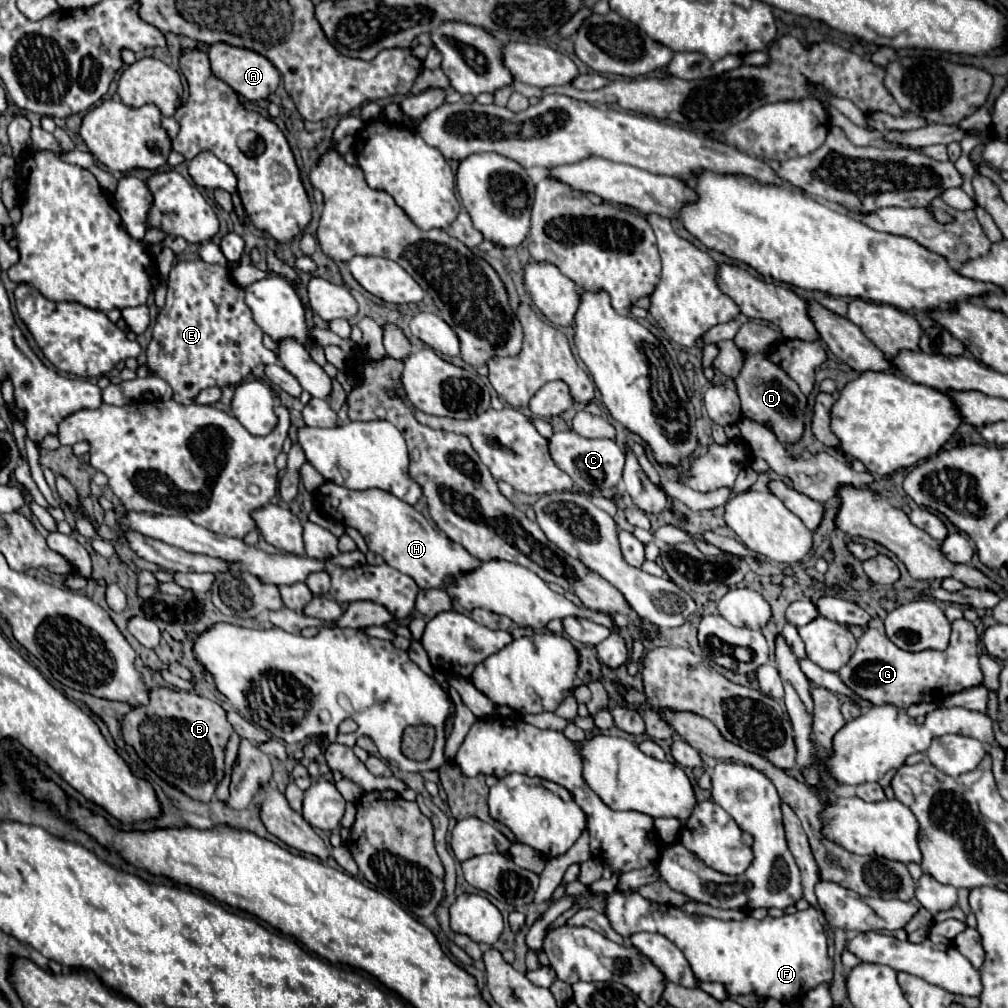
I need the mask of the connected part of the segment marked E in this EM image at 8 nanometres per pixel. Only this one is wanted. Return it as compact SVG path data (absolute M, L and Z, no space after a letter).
M203 260L177 262L169 274L167 302L159 310L153 338L147 346L147 368L153 376L163 378L173 388L173 400L179 404L191 404L195 396L209 386L237 386L241 384L255 366L275 362L277 356L265 350L261 328L253 322L251 310L245 304L245 292L233 282L227 268L219 264L207 264Z

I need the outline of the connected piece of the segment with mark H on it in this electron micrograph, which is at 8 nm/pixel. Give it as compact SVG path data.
M325 482L315 492L317 504L325 514L333 520L341 520L347 526L353 526L361 532L367 546L381 554L383 560L397 568L399 572L411 576L419 588L449 588L457 574L469 574L473 568L479 568L481 562L475 556L469 556L461 544L451 542L441 530L433 528L423 514L419 514L413 506L401 502L389 492L383 490L349 490L337 486L333 482Z

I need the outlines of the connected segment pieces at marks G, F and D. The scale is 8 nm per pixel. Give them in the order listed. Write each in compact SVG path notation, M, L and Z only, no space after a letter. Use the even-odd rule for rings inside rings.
M965 618L953 622L949 648L943 652L905 652L897 648L887 638L887 634L869 628L857 640L857 650L851 656L851 660L837 674L843 680L843 684L859 698L875 706L895 704L899 708L909 708L911 704L919 702L941 702L949 694L983 684L983 672L979 668L977 656L977 632L975 626Z
M619 890L607 894L605 898L605 914L609 918L609 924L617 934L623 938L629 938L637 932L657 932L669 938L689 960L695 976L701 982L719 982L725 986L725 990L731 996L745 996L749 992L761 996L761 998L775 998L775 1000L791 1000L801 1002L803 996L817 988L817 984L829 984L833 982L833 962L827 954L827 936L823 932L821 916L815 908L809 908L805 912L785 914L781 918L763 918L755 920L751 916L735 922L735 920L719 920L709 916L697 916L697 914L685 914L677 907L651 902L637 892L623 894Z
M745 322L733 338L735 346L741 352L745 352L743 368L741 368L739 376L735 378L735 384L737 384L739 398L741 398L743 414L747 418L753 418L759 422L769 422L775 436L783 444L787 444L787 442L797 442L803 434L803 428L805 428L803 418L805 418L805 410L807 410L807 398L801 394L797 382L793 382L781 366L767 360L771 344L775 344L779 340L783 340L781 332L777 332L765 324Z

